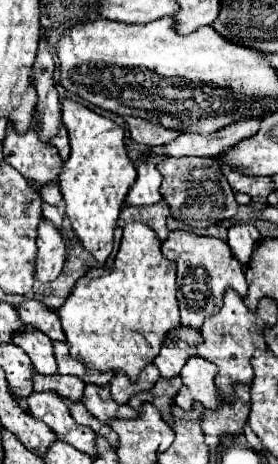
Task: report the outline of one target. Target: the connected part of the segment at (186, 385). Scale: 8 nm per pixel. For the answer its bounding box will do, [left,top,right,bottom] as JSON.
[175,356,219,410]

